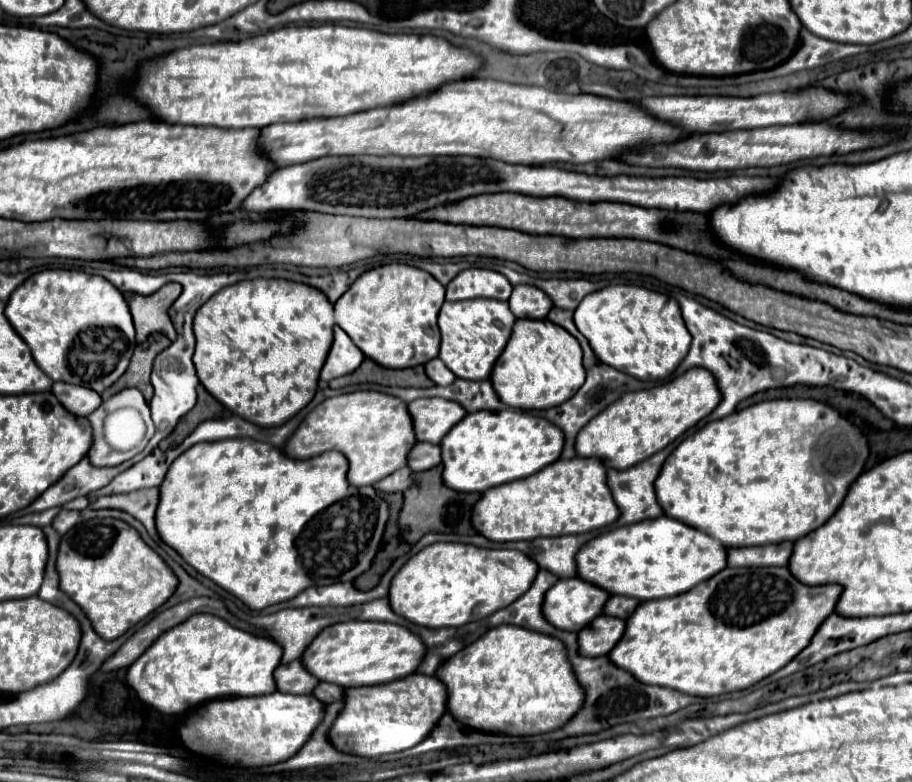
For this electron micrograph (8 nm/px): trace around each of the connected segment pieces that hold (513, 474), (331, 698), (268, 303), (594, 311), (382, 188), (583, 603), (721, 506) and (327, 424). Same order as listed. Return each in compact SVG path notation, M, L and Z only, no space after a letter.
M473 412L457 422L441 440L443 484L455 492L485 492L527 478L555 462L563 448L563 432L551 422L527 412Z
M319 682L311 694L323 704L331 704L331 702L339 702L343 698L343 688L337 686L337 684Z
M255 278L255 280L243 280L237 284L231 284L227 288L223 288L219 294L215 294L215 298L211 298L209 302L205 302L201 306L201 310L195 314L195 322L193 322L193 330L195 330L195 338L197 338L197 346L195 346L195 356L193 356L193 364L197 368L197 376L201 380L201 384L229 410L233 410L237 416L247 418L249 422L255 422L257 426L279 426L283 422L287 422L291 416L295 416L301 408L305 408L311 398L315 396L317 390L317 380L319 380L319 372L325 364L325 358L329 354L329 348L333 344L333 304L327 302L327 296L307 284L297 284L297 282L289 282L289 280L265 280L265 278Z
M607 286L599 292L589 294L575 310L575 326L589 340L595 356L603 364L613 366L615 370L639 380L663 380L671 376L671 372L685 358L691 344L691 334L685 328L679 304L669 296L639 286Z
M355 156L355 158L317 158L305 164L295 164L287 168L277 168L269 178L243 200L241 208L247 212L269 212L269 210L315 210L325 214L347 214L365 218L413 218L423 210L433 210L437 206L447 206L469 196L489 194L489 192L519 192L527 196L551 196L559 194L563 198L579 198L579 202L627 202L643 208L659 210L693 210L707 212L715 206L727 202L733 204L739 198L755 192L767 192L777 184L777 178L749 178L749 176L727 176L717 180L697 180L691 176L667 176L667 178L643 178L643 176L589 176L579 172L567 172L555 166L511 166L495 158L399 158L399 156Z
M577 576L557 580L557 584L545 594L543 616L559 630L579 632L587 622L601 614L607 598L609 594L605 590L595 588Z
M767 400L767 402L759 402L755 406L749 406L741 412L733 412L729 416L725 416L723 420L713 420L709 424L705 424L701 430L697 430L693 436L687 436L665 460L657 480L655 480L655 492L657 492L657 500L665 512L665 516L669 518L675 518L691 528L697 528L699 532L705 532L709 536L713 536L715 540L719 540L725 548L727 546L763 546L769 544L779 544L785 541L795 542L799 540L801 536L813 532L815 528L819 528L821 524L825 524L833 512L839 508L839 504L843 502L851 482L861 474L863 470L863 464L865 464L865 450L861 450L857 456L855 456L855 462L853 462L853 468L847 472L847 474L831 474L831 472L819 472L817 476L817 470L813 468L811 464L811 458L813 458L813 448L815 444L819 442L819 438L825 434L825 430L831 430L835 426L845 426L845 422L841 422L841 416L837 410L829 408L827 404L821 404L821 402L815 402L815 400Z
M359 390L327 398L317 408L313 408L299 424L299 428L289 436L283 452L289 458L303 460L319 456L327 450L337 450L349 462L347 482L359 488L371 486L373 482L403 468L407 452L415 442L411 416L403 400L383 392Z

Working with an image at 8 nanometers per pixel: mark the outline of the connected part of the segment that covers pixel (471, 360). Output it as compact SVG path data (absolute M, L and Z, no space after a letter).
M477 298L477 300L445 302L439 312L439 328L441 328L439 358L451 372L457 374L457 378L487 380L495 360L507 346L513 324L515 316L511 314L509 304L501 300Z

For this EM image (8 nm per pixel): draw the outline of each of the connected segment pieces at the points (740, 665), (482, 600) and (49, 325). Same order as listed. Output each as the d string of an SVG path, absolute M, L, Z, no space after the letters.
M723 568L679 596L647 600L625 622L625 634L609 658L639 682L671 688L689 696L719 696L757 684L793 660L813 638L819 624L835 610L841 586L805 586L783 568Z
M437 542L411 556L395 574L389 604L395 614L417 626L457 628L509 606L535 580L539 566L517 550L487 550L471 544Z
M81 270L33 274L11 294L5 316L51 380L85 386L97 394L123 376L135 348L135 328L123 294L105 278Z

